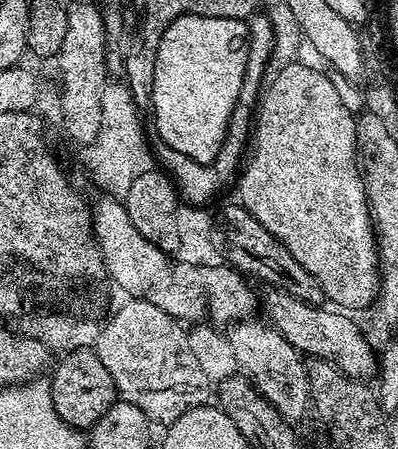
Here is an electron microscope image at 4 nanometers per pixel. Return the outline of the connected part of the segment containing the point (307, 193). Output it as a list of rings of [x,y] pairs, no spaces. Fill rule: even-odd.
[[[299,62],[281,70],[274,80],[265,85],[258,101],[256,119],[252,124],[252,147],[249,149],[248,159],[245,161],[238,178],[239,197],[237,196],[237,199],[242,207],[247,208],[252,214],[252,218],[256,218],[256,222],[260,222],[260,226],[264,226],[264,230],[268,230],[268,234],[272,234],[286,247],[288,254],[292,254],[292,258],[296,258],[296,262],[300,262],[300,266],[304,266],[304,270],[308,270],[308,274],[312,274],[312,278],[316,278],[316,282],[320,282],[323,297],[327,301],[331,300],[331,305],[342,310],[352,310],[350,308],[366,308],[373,300],[375,303],[379,299],[382,286],[380,253],[378,251],[378,237],[374,230],[374,217],[366,197],[366,181],[360,167],[358,123],[355,113],[350,113],[349,106],[342,101],[337,86],[324,73],[309,68],[305,62]]]

